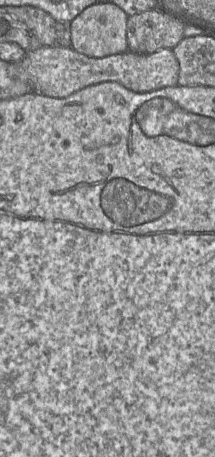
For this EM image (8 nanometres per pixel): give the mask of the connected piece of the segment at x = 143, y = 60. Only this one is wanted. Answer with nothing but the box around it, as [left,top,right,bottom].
[20,46,179,98]

